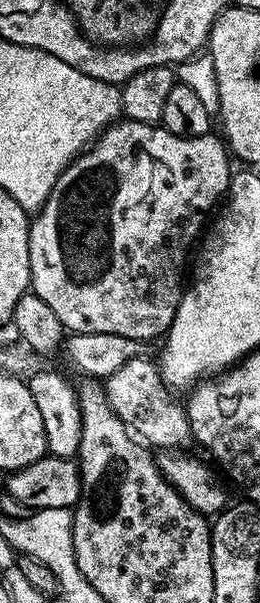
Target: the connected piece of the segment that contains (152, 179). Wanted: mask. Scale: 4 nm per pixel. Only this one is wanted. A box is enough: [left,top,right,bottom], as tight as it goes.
[28,118,232,342]

